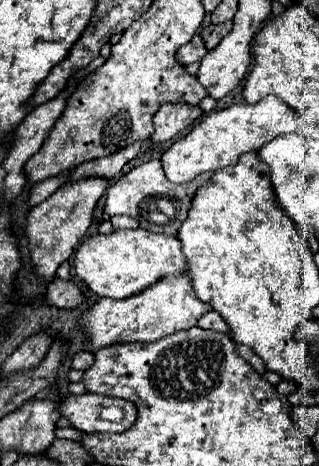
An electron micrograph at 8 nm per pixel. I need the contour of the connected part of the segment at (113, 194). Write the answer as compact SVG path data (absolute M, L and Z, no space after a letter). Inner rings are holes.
M150 160L150 162L144 162L136 168L132 168L128 174L124 174L110 190L108 190L108 198L106 198L106 214L108 216L116 216L116 214L126 214L126 216L132 216L140 222L140 228L144 230L150 230L150 232L164 232L164 234L170 234L174 236L180 228L180 224L186 220L188 216L188 210L192 206L192 198L196 194L196 190L206 182L210 180L212 172L206 172L206 174L200 174L198 178L194 178L192 182L188 184L174 184L166 178L164 170L162 170L162 162L160 160ZM158 200L168 200L172 204L172 212L164 212L162 210L162 204L156 204Z

